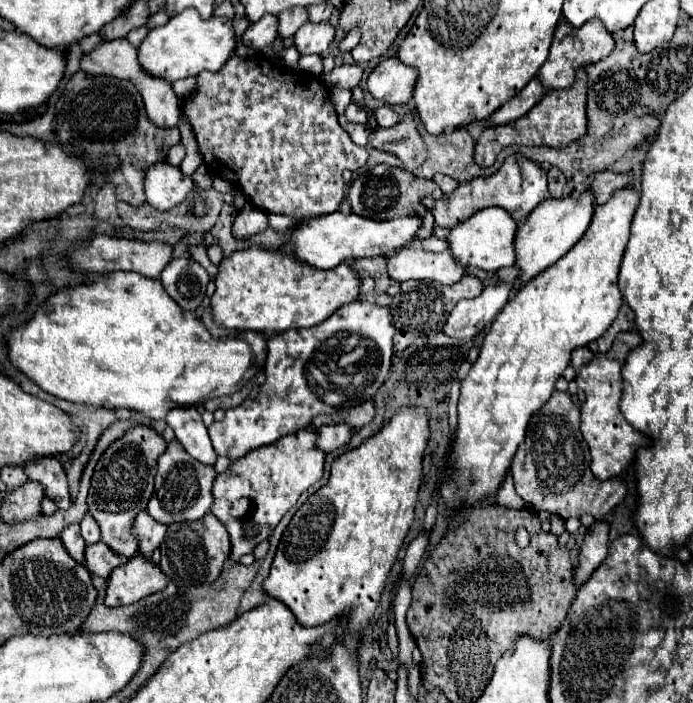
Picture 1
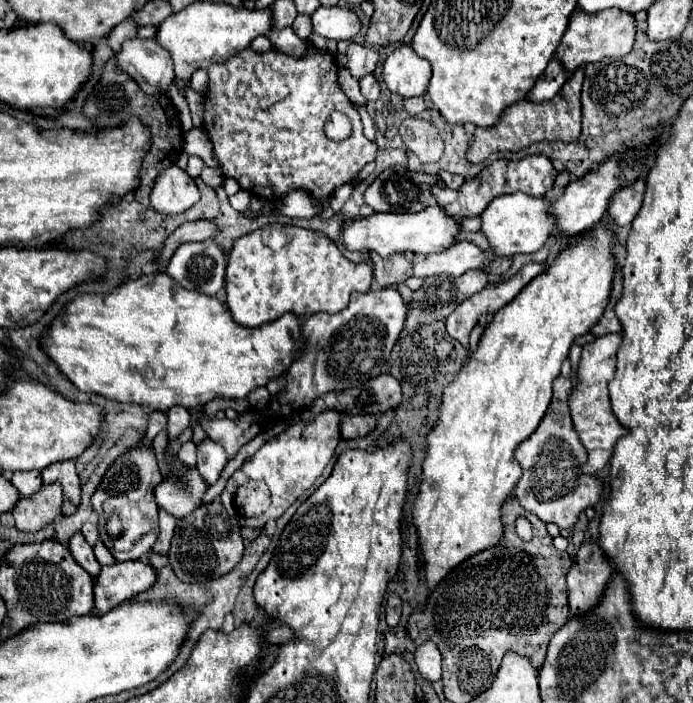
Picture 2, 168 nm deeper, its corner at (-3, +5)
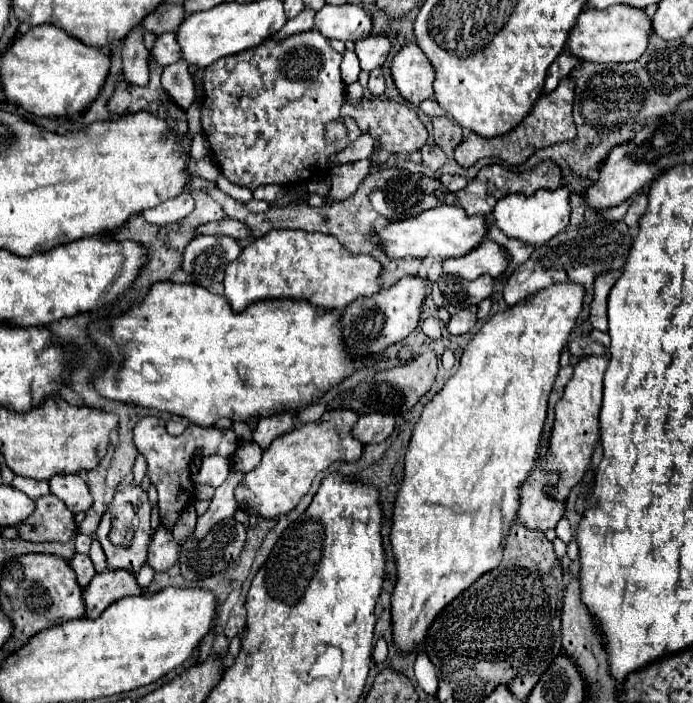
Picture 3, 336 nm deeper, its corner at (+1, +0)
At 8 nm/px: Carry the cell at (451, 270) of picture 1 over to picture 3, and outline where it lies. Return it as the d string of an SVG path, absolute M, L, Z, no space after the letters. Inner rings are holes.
M483 240L479 246L475 246L465 256L447 258L441 262L445 274L453 274L465 280L475 280L481 274L489 274L491 278L501 276L509 262L503 258L499 244L491 240Z

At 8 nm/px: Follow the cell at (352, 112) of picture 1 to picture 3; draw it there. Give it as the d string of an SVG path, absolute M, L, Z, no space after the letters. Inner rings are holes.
M377 68L377 70L373 70L371 74L369 74L369 92L373 94L373 96L381 96L383 94L383 90L385 90L385 80L383 80L383 72L381 72L381 68Z

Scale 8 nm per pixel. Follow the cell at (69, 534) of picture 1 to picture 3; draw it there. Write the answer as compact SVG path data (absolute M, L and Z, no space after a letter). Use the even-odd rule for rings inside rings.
M75 554L71 560L69 560L69 566L75 570L77 574L77 582L81 588L85 588L91 578L95 576L95 568L93 568L93 562L87 554Z

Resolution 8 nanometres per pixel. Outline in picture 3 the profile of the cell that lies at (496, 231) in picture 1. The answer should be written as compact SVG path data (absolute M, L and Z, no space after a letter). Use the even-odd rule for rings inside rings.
M561 186L557 190L537 190L533 196L525 194L509 194L501 198L493 208L495 226L513 240L521 240L523 244L543 246L553 236L561 234L569 222L569 186Z

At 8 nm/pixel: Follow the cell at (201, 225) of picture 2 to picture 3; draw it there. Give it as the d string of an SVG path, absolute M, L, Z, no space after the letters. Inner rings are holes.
M223 218L221 222L211 222L211 224L199 226L199 228L197 228L197 234L217 234L217 236L229 236L229 238L235 238L235 240L243 242L243 240L247 240L249 230L247 230L247 226L245 226L243 222Z

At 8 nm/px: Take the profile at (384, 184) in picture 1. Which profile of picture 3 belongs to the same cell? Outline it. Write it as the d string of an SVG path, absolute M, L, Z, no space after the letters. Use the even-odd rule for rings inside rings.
M399 174L369 194L375 212L387 220L413 218L423 210L435 208L439 180L423 174Z

